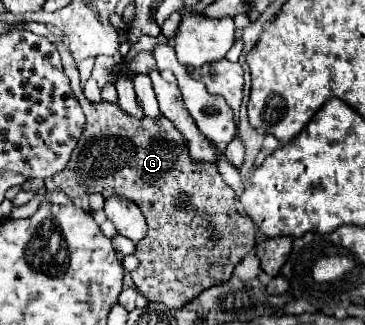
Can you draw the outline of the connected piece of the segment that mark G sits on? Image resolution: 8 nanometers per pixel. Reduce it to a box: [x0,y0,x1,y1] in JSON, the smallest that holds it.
[20,22,255,309]

